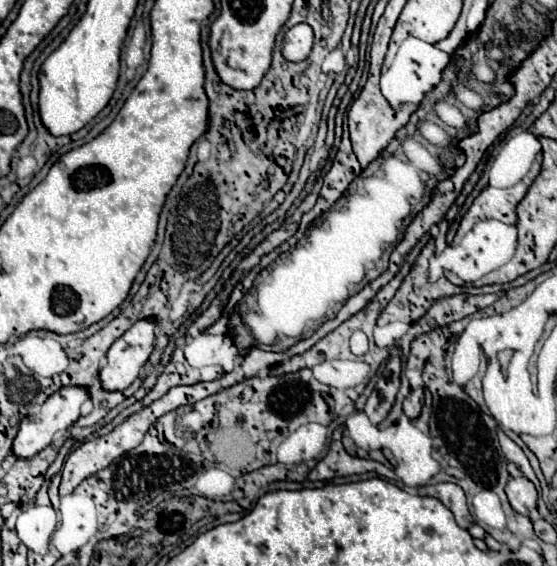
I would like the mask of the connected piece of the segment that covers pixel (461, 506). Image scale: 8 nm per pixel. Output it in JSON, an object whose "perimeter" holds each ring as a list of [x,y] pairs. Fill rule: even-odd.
{"perimeter":[[[433,484],[433,486],[421,486],[419,488],[421,496],[435,496],[439,498],[455,516],[457,524],[461,528],[469,528],[469,524],[473,524],[473,518],[469,514],[467,502],[465,502],[465,494],[457,484]]]}

